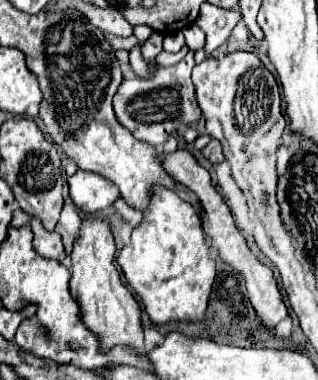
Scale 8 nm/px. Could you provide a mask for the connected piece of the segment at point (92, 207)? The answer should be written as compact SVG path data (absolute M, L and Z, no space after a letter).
M76 171L70 179L70 199L84 213L96 213L104 207L110 207L120 191L114 183L108 183L102 175L94 175L92 171Z

